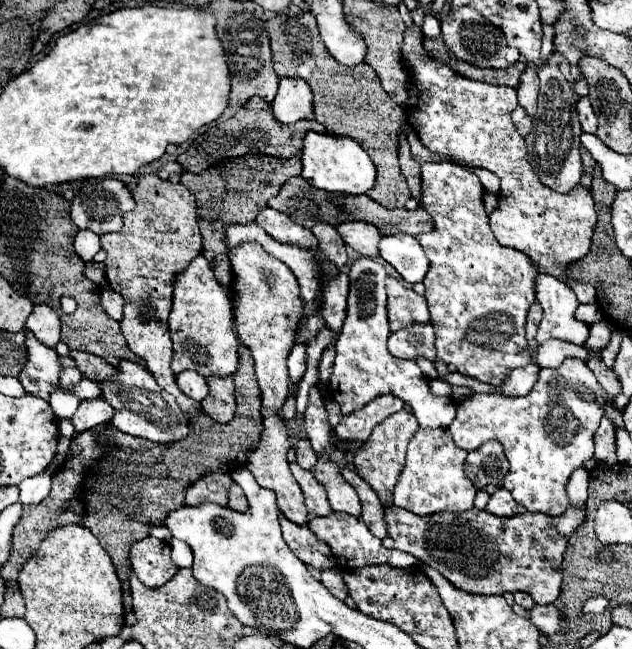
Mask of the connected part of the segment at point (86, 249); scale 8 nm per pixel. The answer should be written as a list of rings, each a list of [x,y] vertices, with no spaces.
[[[78,231],[74,239],[74,251],[84,261],[90,261],[100,251],[100,237],[92,231]]]

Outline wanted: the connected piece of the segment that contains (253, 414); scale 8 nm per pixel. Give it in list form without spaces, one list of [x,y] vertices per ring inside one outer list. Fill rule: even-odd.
[[[240,343],[240,365],[238,371],[234,373],[234,383],[236,383],[236,415],[230,423],[216,423],[214,419],[210,419],[208,415],[200,415],[190,419],[190,435],[184,441],[178,443],[154,443],[154,441],[146,441],[142,437],[132,437],[126,435],[118,429],[108,429],[104,433],[104,443],[108,445],[116,445],[120,447],[120,451],[112,451],[110,457],[102,459],[102,463],[98,463],[98,467],[94,467],[94,471],[90,473],[86,487],[88,491],[84,493],[84,501],[88,505],[88,513],[84,519],[84,525],[98,537],[100,545],[108,551],[108,555],[112,557],[114,565],[116,565],[116,573],[122,581],[122,593],[124,593],[124,609],[126,613],[132,611],[132,597],[130,597],[130,559],[128,559],[128,551],[130,545],[134,545],[136,541],[150,537],[150,529],[156,525],[164,525],[166,521],[166,513],[178,509],[184,505],[186,499],[186,489],[202,475],[212,473],[212,471],[234,471],[240,461],[246,461],[246,455],[254,449],[254,445],[258,445],[260,433],[262,433],[262,413],[260,413],[260,389],[258,389],[258,381],[254,375],[254,361],[250,351]]]

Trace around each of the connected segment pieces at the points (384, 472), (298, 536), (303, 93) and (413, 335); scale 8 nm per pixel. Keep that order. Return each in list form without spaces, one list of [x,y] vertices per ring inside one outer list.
[[[402,409],[402,411],[394,413],[394,415],[390,415],[388,419],[384,419],[380,425],[376,425],[370,439],[362,445],[362,449],[354,457],[354,463],[356,463],[356,469],[358,469],[360,477],[378,493],[382,505],[386,505],[386,507],[392,505],[394,483],[398,481],[398,475],[400,475],[402,467],[404,467],[406,447],[408,447],[408,443],[414,437],[416,431],[418,431],[416,417]]]
[[[280,513],[280,525],[284,541],[302,563],[310,563],[316,569],[336,567],[330,549],[326,549],[324,543],[316,539],[316,535],[308,529],[308,525],[294,525],[290,523],[290,519],[286,519],[284,513]]]
[[[280,79],[278,95],[272,101],[274,117],[282,123],[296,123],[312,117],[312,91],[304,79]]]
[[[412,325],[392,333],[388,337],[388,351],[400,359],[426,357],[430,361],[438,361],[434,349],[434,329],[430,325]]]

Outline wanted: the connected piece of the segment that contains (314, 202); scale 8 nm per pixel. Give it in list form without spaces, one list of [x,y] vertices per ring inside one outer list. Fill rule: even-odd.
[[[292,177],[290,181],[284,183],[284,187],[278,191],[276,197],[268,199],[268,205],[276,211],[282,211],[288,215],[294,223],[312,229],[316,223],[330,223],[330,225],[340,225],[346,221],[364,221],[376,225],[382,235],[394,235],[394,233],[408,233],[412,237],[420,233],[430,233],[434,229],[434,223],[430,215],[420,207],[416,211],[406,211],[406,209],[386,209],[380,203],[372,201],[368,195],[342,195],[342,193],[330,193],[312,187],[306,183],[302,177]]]

